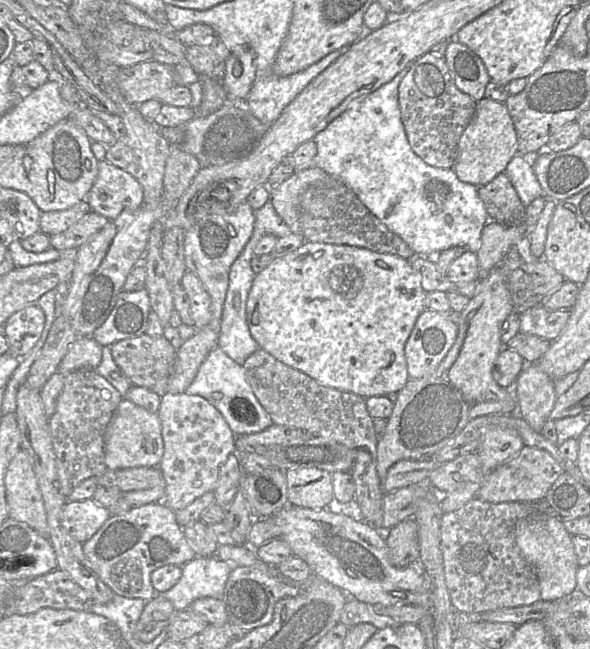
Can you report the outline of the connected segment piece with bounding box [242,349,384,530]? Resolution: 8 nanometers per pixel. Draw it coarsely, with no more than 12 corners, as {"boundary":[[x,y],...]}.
{"boundary":[[263,349],[242,367],[273,424],[334,440],[363,521],[382,529],[379,436],[365,399]]}

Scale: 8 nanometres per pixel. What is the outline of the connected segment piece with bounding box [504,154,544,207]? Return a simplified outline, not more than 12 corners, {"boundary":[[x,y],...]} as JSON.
{"boundary":[[521,154],[504,173],[525,207],[544,196],[532,165]]}

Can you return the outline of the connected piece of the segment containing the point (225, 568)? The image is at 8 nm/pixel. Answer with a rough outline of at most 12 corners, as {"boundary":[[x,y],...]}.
{"boundary":[[215,556],[181,566],[173,587],[157,594],[175,610],[199,598],[222,599],[233,568]]}

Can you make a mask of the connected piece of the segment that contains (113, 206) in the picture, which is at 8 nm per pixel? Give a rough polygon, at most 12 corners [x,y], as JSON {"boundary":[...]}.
{"boundary":[[102,160],[85,200],[113,220],[143,206],[133,175]]}

